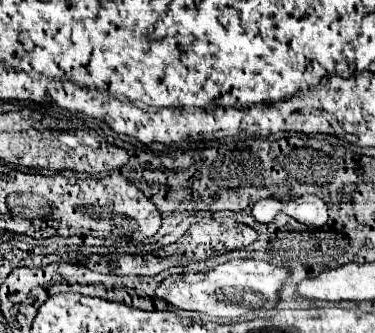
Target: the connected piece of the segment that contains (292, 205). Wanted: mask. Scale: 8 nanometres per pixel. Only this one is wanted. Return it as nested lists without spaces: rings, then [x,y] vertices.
[[[305,195],[285,203],[283,212],[313,229],[321,229],[329,219],[327,205],[314,195]]]

